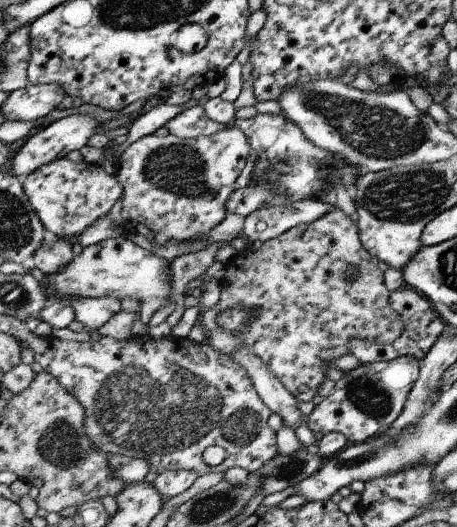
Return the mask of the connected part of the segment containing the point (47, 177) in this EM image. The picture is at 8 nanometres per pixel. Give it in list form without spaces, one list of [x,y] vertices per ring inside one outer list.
[[[54,159],[38,167],[23,179],[22,190],[41,225],[57,238],[73,241],[98,217],[108,213],[122,195],[122,187],[114,175],[107,174],[97,163],[73,163],[69,159]]]

